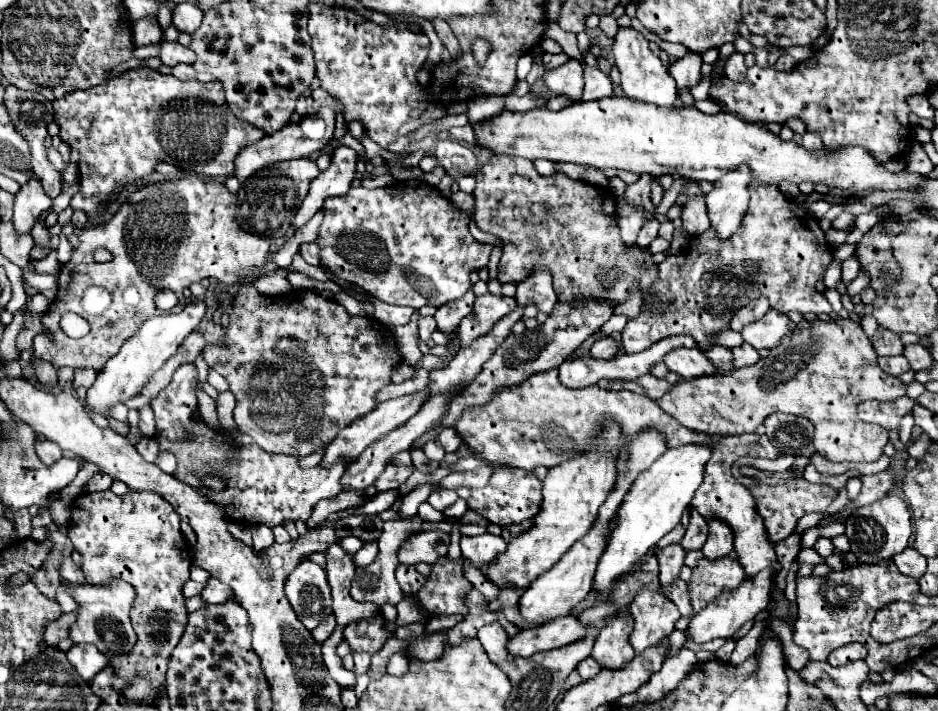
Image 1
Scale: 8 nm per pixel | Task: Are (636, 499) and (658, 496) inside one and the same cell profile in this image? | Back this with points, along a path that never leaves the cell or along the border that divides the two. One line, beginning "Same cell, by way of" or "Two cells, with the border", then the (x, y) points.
Same cell, by way of (646, 506)

